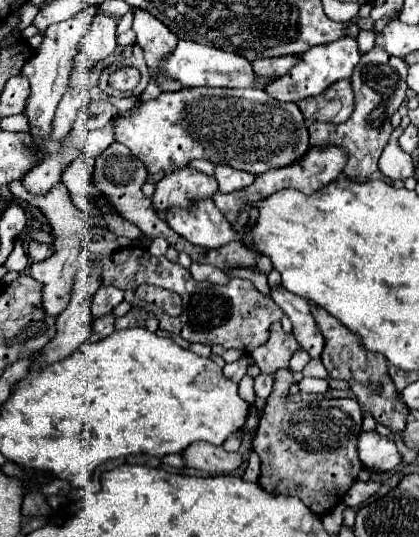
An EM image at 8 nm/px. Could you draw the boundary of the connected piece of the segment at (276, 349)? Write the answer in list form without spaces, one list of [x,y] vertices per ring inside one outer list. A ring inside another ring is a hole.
[[[272,325],[272,333],[268,343],[264,343],[260,349],[256,349],[256,365],[264,373],[274,373],[282,367],[288,367],[292,355],[300,349],[294,335],[286,335],[282,331],[282,325]]]

